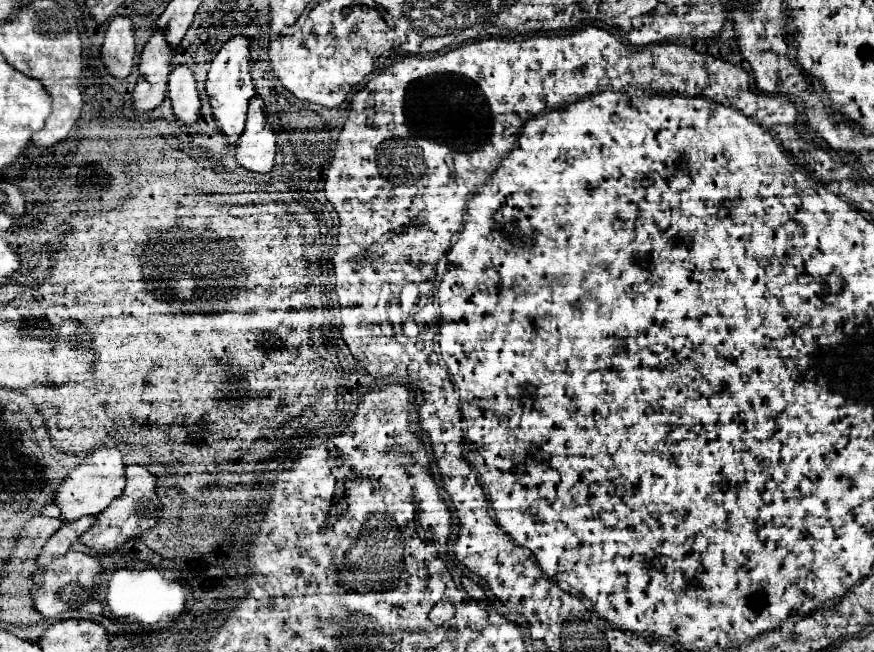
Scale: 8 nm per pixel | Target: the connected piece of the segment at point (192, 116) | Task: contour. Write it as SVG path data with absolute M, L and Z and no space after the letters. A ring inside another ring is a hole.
M179 64L169 74L169 100L173 114L185 124L191 126L201 114L201 98L197 92L197 80L189 66Z

